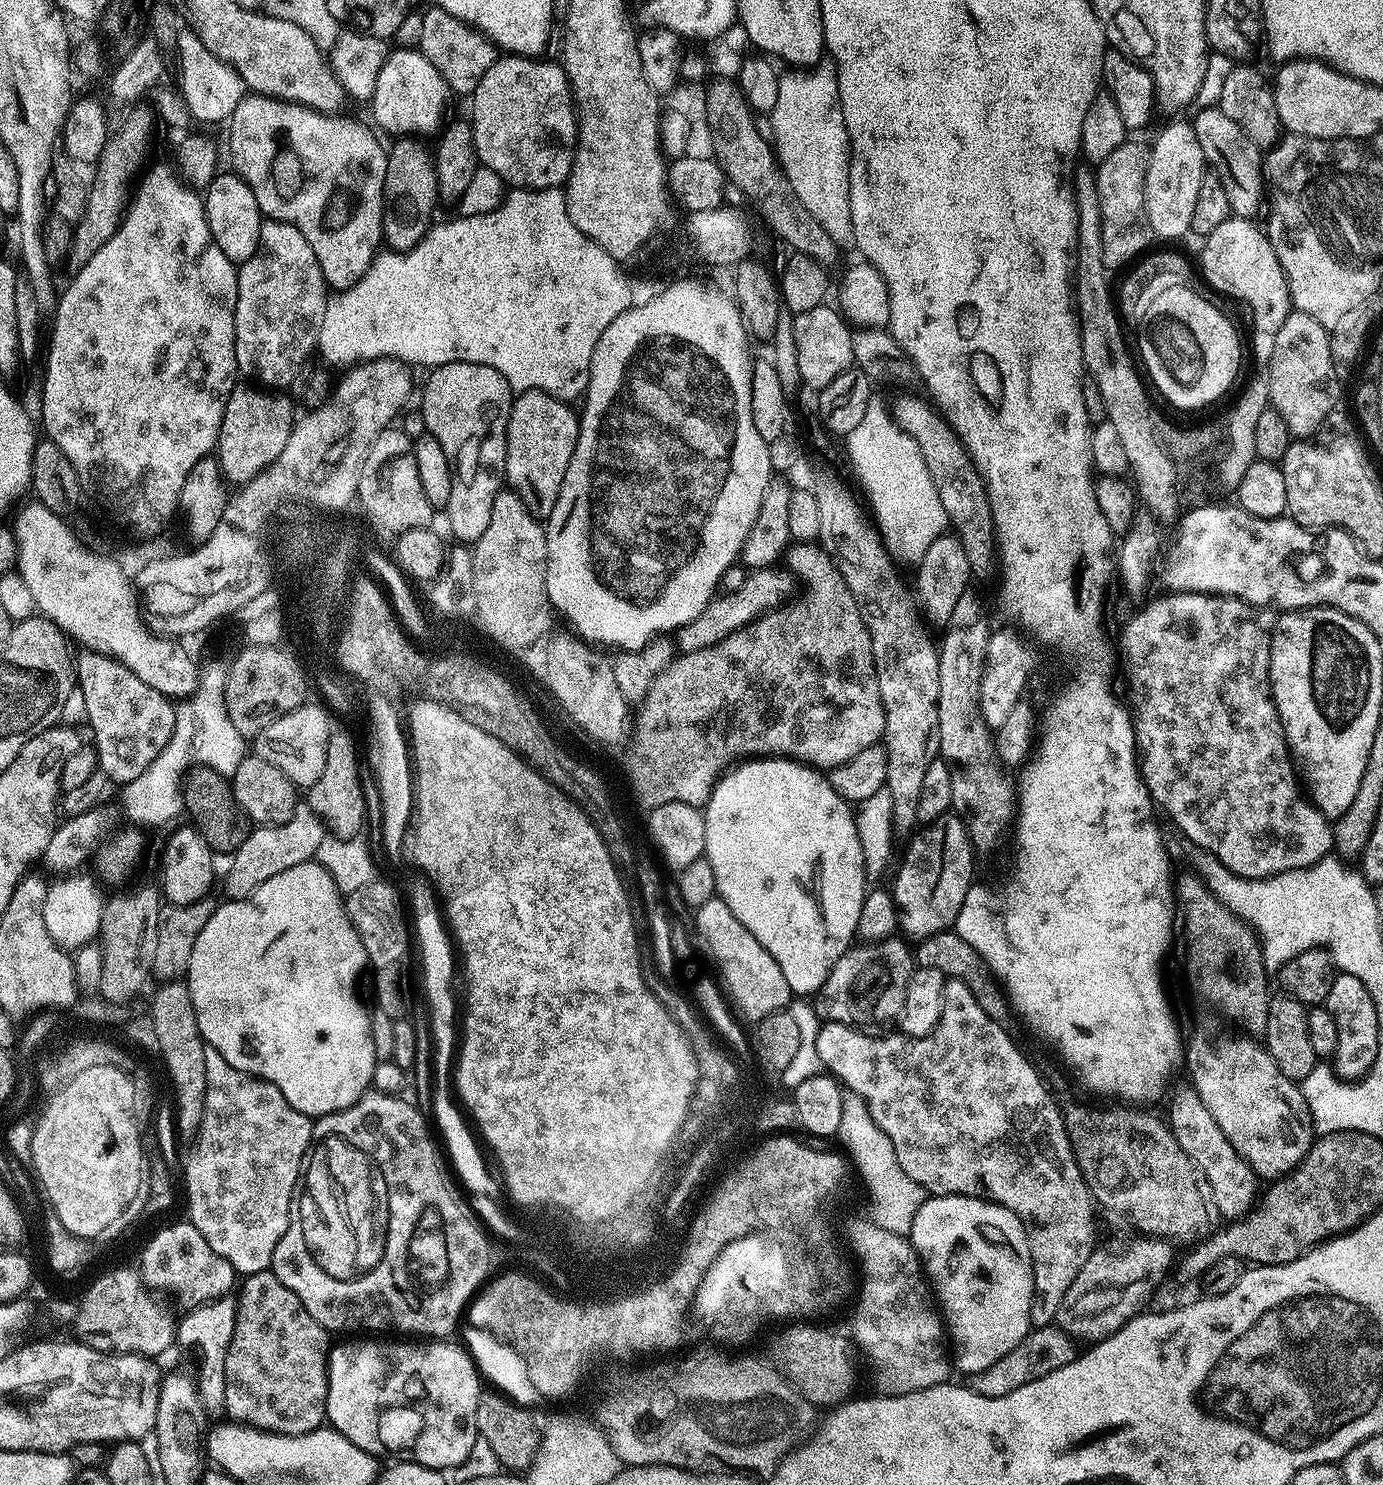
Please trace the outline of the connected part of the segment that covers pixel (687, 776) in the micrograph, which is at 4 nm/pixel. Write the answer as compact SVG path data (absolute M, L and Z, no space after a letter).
M796 542L786 552L787 571L804 587L804 593L793 604L785 603L769 612L757 617L744 628L732 632L722 642L714 646L696 648L693 652L677 655L672 663L665 666L654 678L644 699L639 701L636 712L639 715L639 732L636 734L635 752L631 758L632 780L637 788L642 790L638 796L639 803L645 809L651 810L662 806L666 802L686 802L690 806L703 809L716 789L716 783L725 772L729 771L737 762L747 761L749 758L787 758L799 760L810 768L817 770L831 770L842 766L842 762L850 762L854 754L862 754L866 746L881 743L884 734L884 707L882 698L878 694L876 681L876 667L872 657L872 639L864 625L860 607L856 605L854 594L850 594L850 586L846 586L844 575L840 572L839 563L827 547L816 542Z

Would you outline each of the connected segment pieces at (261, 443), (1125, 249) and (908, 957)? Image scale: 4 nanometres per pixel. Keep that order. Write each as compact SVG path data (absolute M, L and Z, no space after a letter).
M238 382L225 400L216 460L227 481L242 484L271 467L282 452L296 421L295 403L283 391Z
M1133 138L1125 139L1122 146L1118 146L1118 150L1114 150L1114 154L1110 154L1110 158L1106 158L1095 169L1096 173L1096 193L1098 194L1098 202L1100 203L1100 217L1102 218L1102 262L1105 268L1115 270L1125 264L1131 265L1137 258L1143 257L1149 251L1150 245L1148 243L1154 240L1154 233L1150 225L1148 225L1148 215L1146 214L1146 202L1144 201L1144 187L1146 186L1146 170L1148 169L1148 153L1150 151L1149 145L1139 144Z
M893 938L854 946L835 963L829 978L815 993L812 1004L821 1021L868 1028L872 1022L899 1019L906 1000L906 986L916 969L911 947L899 940Z

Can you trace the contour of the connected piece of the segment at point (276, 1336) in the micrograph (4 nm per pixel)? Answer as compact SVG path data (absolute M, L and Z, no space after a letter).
M270 1270L244 1276L239 1281L235 1298L234 1334L226 1350L224 1411L227 1419L256 1428L259 1432L277 1432L279 1436L297 1436L321 1427L328 1414L328 1329L310 1318L298 1294L282 1286L282 1282L278 1282L278 1278Z

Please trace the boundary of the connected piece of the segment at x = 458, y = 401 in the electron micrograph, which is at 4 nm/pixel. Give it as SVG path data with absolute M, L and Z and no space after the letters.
M453 362L441 368L433 368L427 375L428 381L420 392L420 413L424 415L425 429L438 438L446 458L450 458L452 481L450 502L446 509L448 528L460 542L472 546L478 538L482 538L482 534L486 534L486 526L490 526L490 514L494 514L494 498L502 490L506 466L506 430L514 393L506 378L485 364Z

